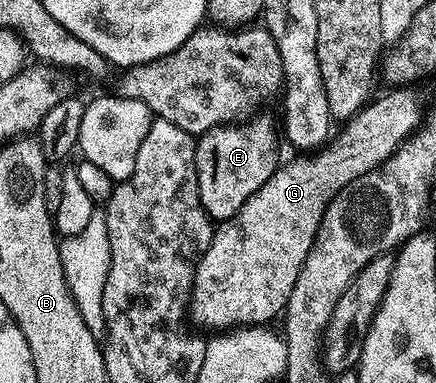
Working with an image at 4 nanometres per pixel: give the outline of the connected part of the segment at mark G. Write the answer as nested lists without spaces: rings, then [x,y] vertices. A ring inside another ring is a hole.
[[[391,89],[380,99],[372,98],[344,124],[339,140],[337,135],[334,142],[324,146],[314,157],[299,157],[303,159],[284,162],[276,167],[273,177],[269,177],[269,181],[265,181],[265,185],[261,185],[261,189],[257,189],[257,193],[241,205],[232,219],[224,219],[215,227],[209,249],[195,267],[195,288],[191,291],[189,308],[194,320],[196,317],[207,327],[219,327],[215,329],[231,329],[236,325],[267,325],[272,322],[270,319],[278,315],[280,318],[286,312],[289,293],[293,293],[293,285],[297,285],[297,273],[301,273],[301,265],[305,265],[305,257],[319,231],[327,204],[342,187],[371,168],[379,167],[419,130],[419,99],[411,91],[414,90]]]

